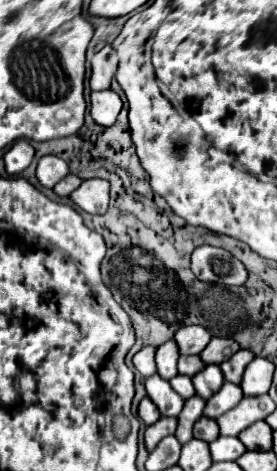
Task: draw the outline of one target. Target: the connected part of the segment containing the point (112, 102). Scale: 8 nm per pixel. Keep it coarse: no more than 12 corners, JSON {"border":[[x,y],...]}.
{"border":[[114,90],[92,92],[90,114],[96,124],[112,126],[122,110]]}

